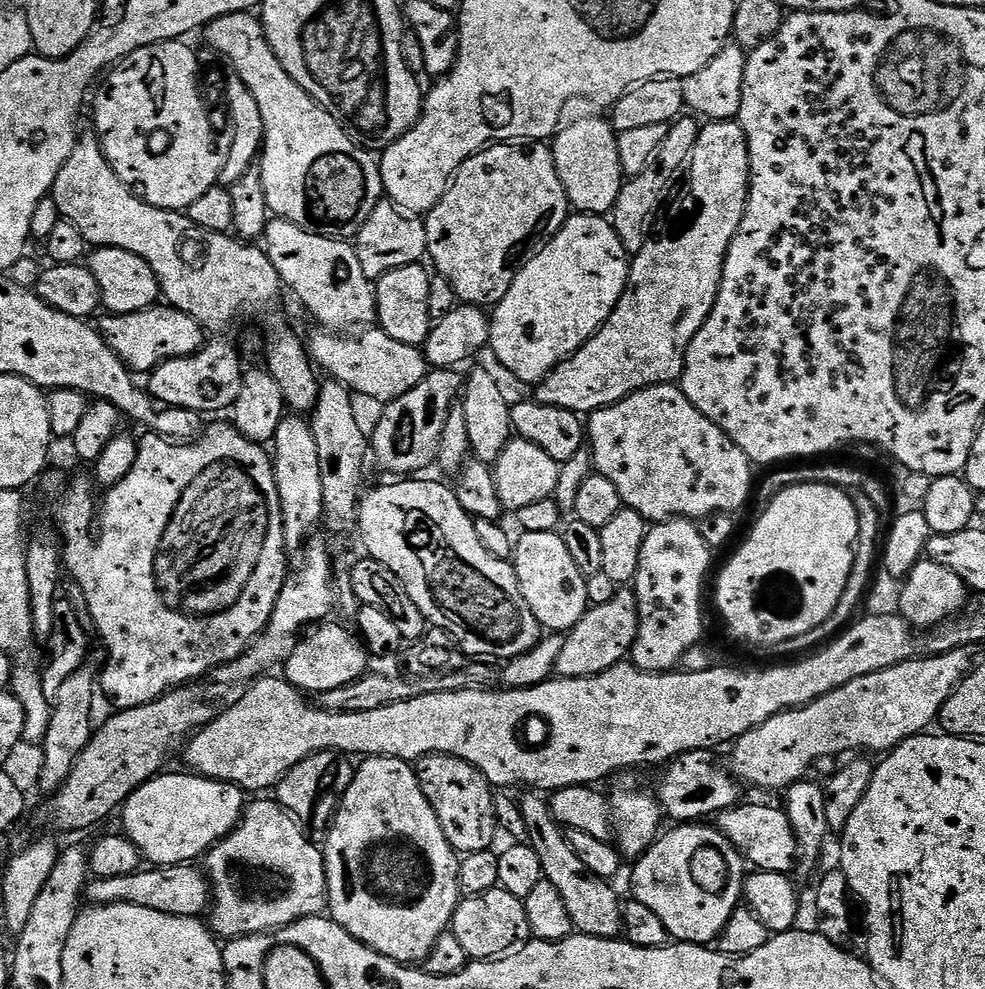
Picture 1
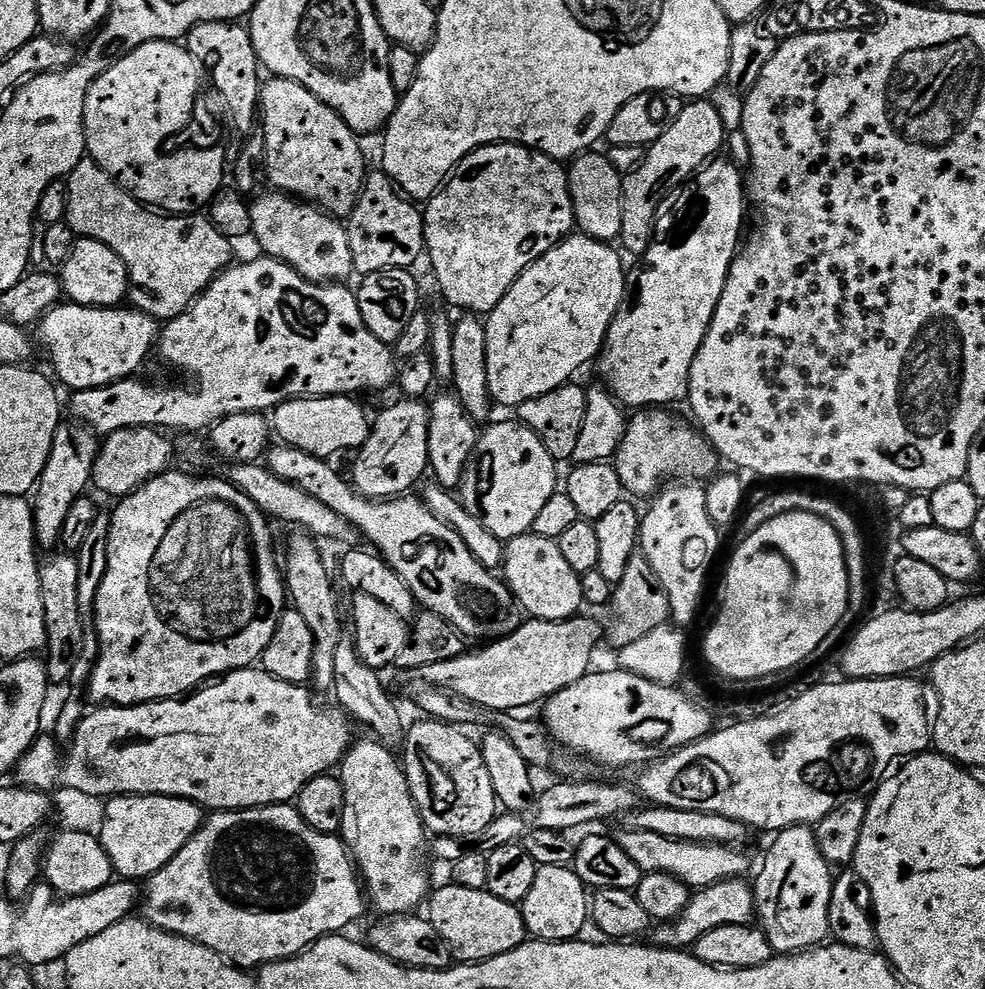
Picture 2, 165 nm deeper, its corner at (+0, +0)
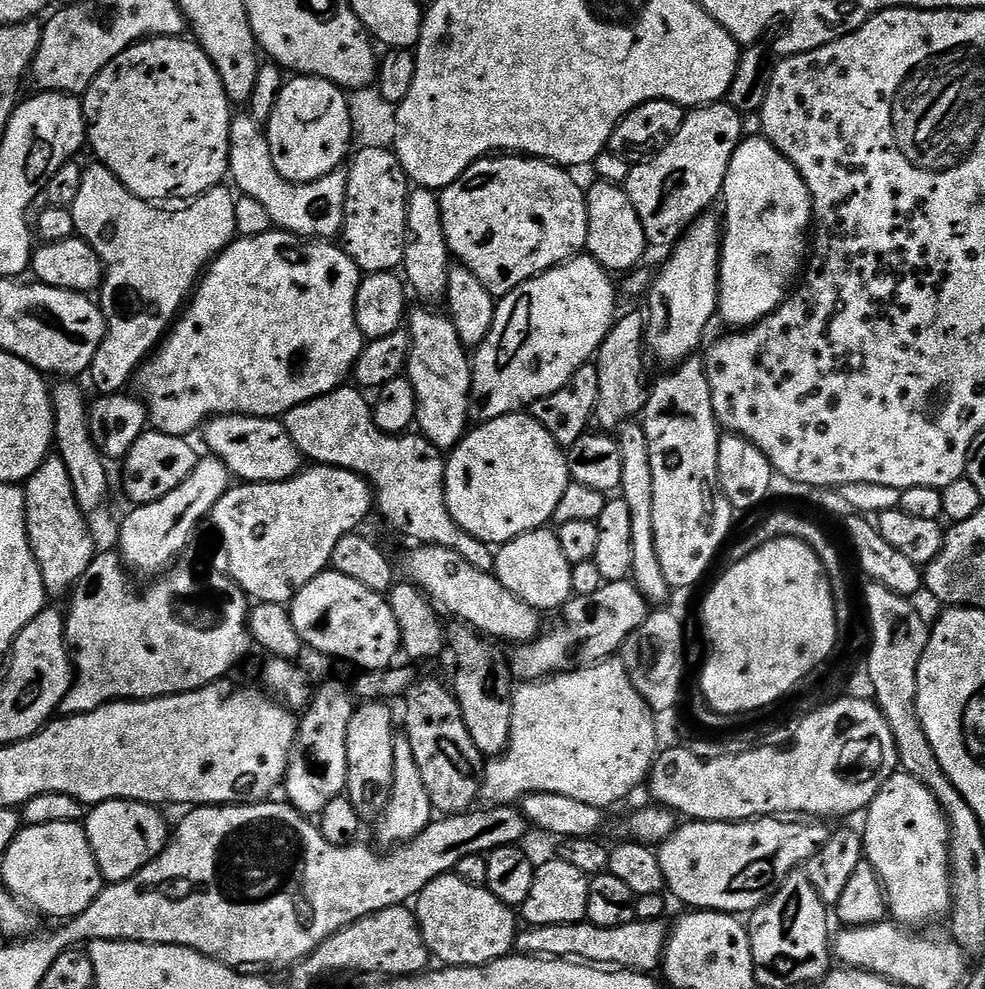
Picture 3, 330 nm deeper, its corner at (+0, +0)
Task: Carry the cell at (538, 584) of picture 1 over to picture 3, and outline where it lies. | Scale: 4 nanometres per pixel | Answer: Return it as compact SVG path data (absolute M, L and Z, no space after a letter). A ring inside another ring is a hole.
M551 527L535 528L532 532L514 538L509 544L499 545L495 553L496 567L494 575L510 594L522 598L530 607L547 614L563 609L572 599L570 574L573 564L562 554L562 546L558 546L558 538Z

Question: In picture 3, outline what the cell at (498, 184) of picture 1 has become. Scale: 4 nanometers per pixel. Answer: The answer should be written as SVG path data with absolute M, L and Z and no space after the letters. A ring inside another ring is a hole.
M493 154L485 156L483 160L474 162L468 169L453 182L449 188L443 189L439 193L440 209L442 210L442 230L446 234L448 251L490 294L494 297L505 296L508 292L513 292L522 282L550 270L554 266L564 264L574 256L581 255L585 251L588 242L588 201L585 189L576 185L576 180L571 171L565 170L561 165L550 164L547 160L537 160L523 154Z

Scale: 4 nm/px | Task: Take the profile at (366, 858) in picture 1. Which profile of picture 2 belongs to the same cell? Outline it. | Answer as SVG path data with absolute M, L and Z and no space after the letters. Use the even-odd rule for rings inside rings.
M367 738L359 744L359 742L353 743L349 747L348 753L344 756L342 763L338 768L338 779L340 785L344 787L344 813L342 814L342 826L340 827L339 835L342 837L344 844L347 846L349 852L352 854L353 861L362 877L363 887L366 889L367 899L374 907L380 911L380 914L384 916L398 916L401 914L412 914L417 911L416 908L425 903L430 896L430 887L428 888L428 860L426 855L426 840L424 844L424 836L426 837L426 829L424 827L424 820L420 816L420 812L416 809L416 803L414 798L410 794L410 786L406 782L404 777L404 769L401 761L396 760L391 756L389 749L385 747L383 743L377 742L375 739Z

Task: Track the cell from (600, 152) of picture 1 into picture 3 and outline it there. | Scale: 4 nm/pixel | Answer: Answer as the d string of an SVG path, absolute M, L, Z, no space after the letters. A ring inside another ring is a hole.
M596 182L596 185L586 192L588 201L588 242L586 245L587 255L593 256L603 268L607 268L609 273L627 274L637 267L636 264L644 256L644 251L649 251L650 245L646 234L642 230L642 222L630 202L630 198L624 193L623 187L619 184L606 184Z

